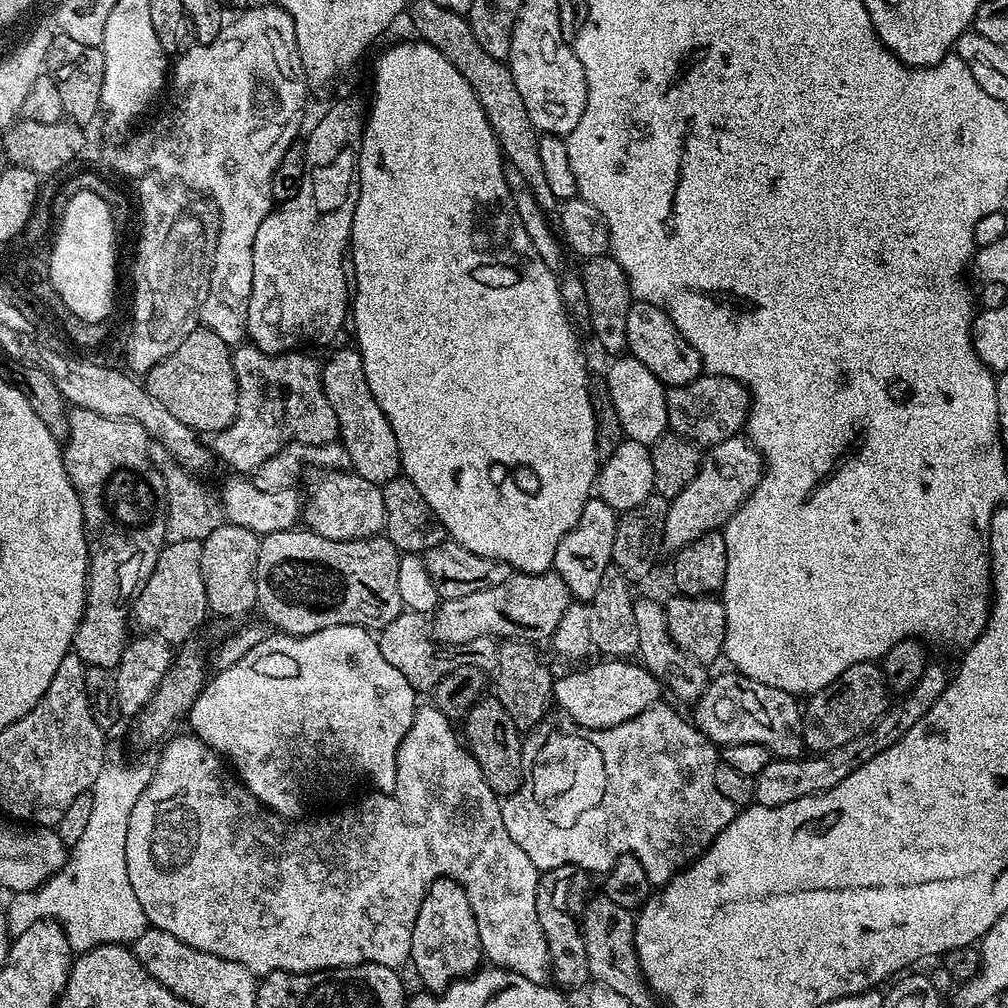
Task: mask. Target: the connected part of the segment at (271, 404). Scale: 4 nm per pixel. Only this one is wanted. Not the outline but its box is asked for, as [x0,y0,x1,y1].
[214,342,339,474]

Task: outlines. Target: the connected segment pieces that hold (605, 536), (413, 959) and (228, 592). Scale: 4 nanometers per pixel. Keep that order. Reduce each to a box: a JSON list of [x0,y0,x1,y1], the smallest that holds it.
[[552,498,618,602],[410,876,485,994],[202,522,260,616]]

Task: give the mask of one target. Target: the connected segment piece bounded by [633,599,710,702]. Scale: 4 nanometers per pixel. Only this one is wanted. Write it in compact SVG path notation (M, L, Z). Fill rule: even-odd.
M637 599L633 606L635 625L638 626L638 653L639 663L647 668L654 678L659 680L665 689L668 688L680 700L695 702L706 690L710 679L710 672L705 665L698 663L694 658L690 658L670 638L670 630L666 626L666 614L663 603L656 600Z

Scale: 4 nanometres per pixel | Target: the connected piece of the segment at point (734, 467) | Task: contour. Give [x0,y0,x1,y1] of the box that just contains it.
[664,435,763,550]

